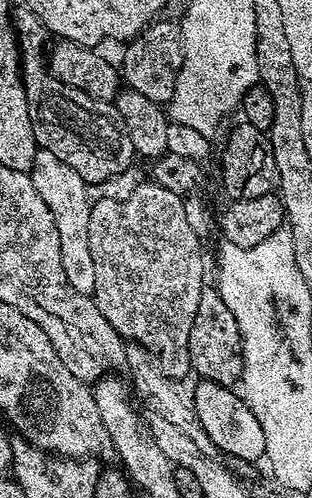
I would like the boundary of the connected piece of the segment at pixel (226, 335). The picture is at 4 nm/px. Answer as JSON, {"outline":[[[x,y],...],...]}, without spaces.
{"outline":[[[204,285],[201,300],[197,300],[197,312],[193,316],[193,324],[189,328],[187,351],[191,369],[200,379],[215,381],[217,384],[227,387],[234,387],[242,379],[241,328],[237,328],[237,320],[233,317],[233,312],[229,312],[225,300],[221,300],[218,289],[214,285]]]}

